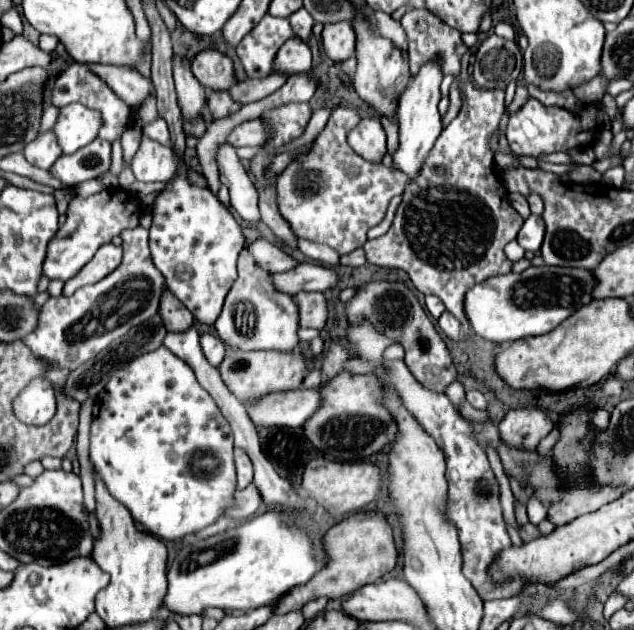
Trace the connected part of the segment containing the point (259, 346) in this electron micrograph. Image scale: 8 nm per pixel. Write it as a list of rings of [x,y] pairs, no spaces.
[[[244,248],[238,258],[238,278],[232,284],[222,314],[216,320],[216,332],[232,350],[282,350],[292,352],[298,346],[298,304],[290,294],[276,290],[272,274],[258,266]]]

